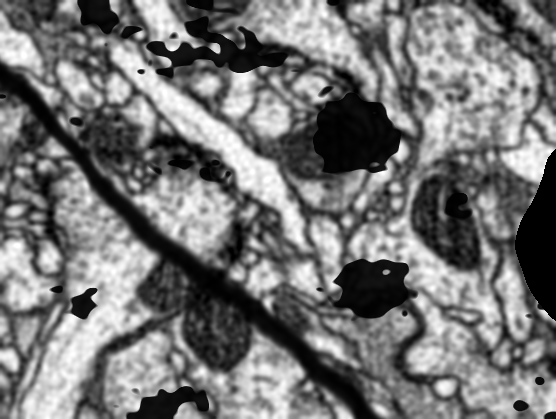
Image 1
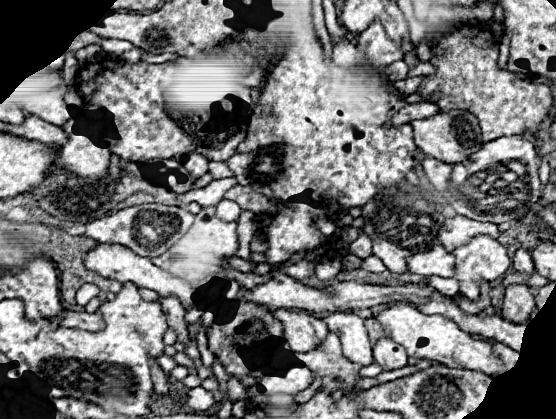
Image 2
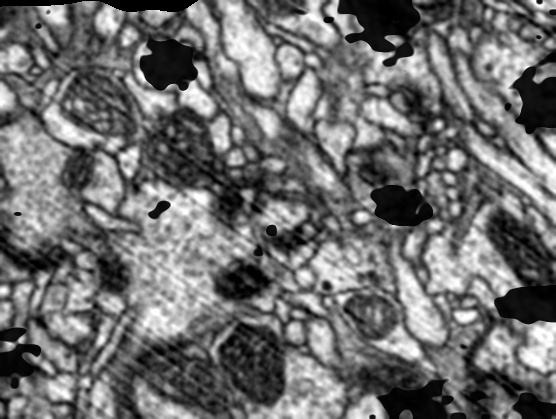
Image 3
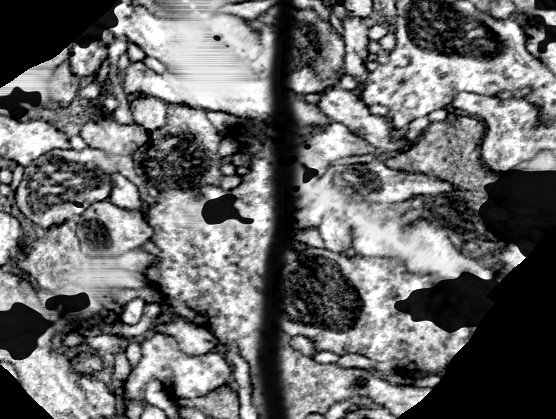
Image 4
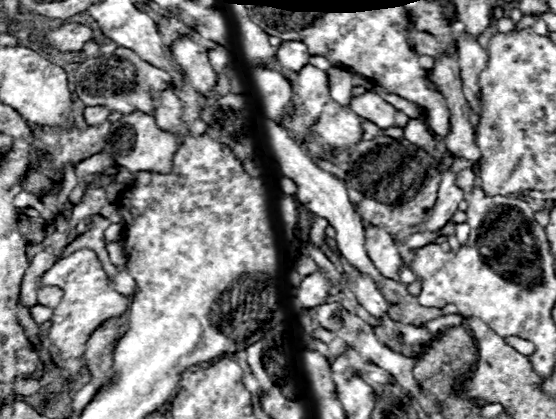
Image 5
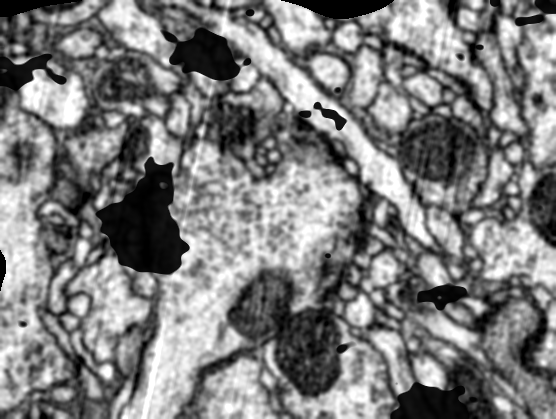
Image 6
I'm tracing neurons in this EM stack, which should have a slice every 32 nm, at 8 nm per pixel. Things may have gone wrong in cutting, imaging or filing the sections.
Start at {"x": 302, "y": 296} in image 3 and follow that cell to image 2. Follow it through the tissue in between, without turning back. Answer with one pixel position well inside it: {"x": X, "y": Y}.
{"x": 210, "y": 194}

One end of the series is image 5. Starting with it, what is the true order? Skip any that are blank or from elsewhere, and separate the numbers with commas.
5, 6, 1, 4, 2, 3

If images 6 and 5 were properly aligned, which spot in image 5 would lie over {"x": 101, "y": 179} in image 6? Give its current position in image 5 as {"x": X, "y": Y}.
{"x": 77, "y": 175}

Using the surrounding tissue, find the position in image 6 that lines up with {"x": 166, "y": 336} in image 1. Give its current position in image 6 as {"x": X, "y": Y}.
{"x": 259, "y": 359}

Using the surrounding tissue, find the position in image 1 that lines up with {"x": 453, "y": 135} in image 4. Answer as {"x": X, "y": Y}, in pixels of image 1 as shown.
{"x": 391, "y": 321}

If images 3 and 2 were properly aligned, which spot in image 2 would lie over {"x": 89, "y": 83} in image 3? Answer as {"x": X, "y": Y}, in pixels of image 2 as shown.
{"x": 517, "y": 200}

